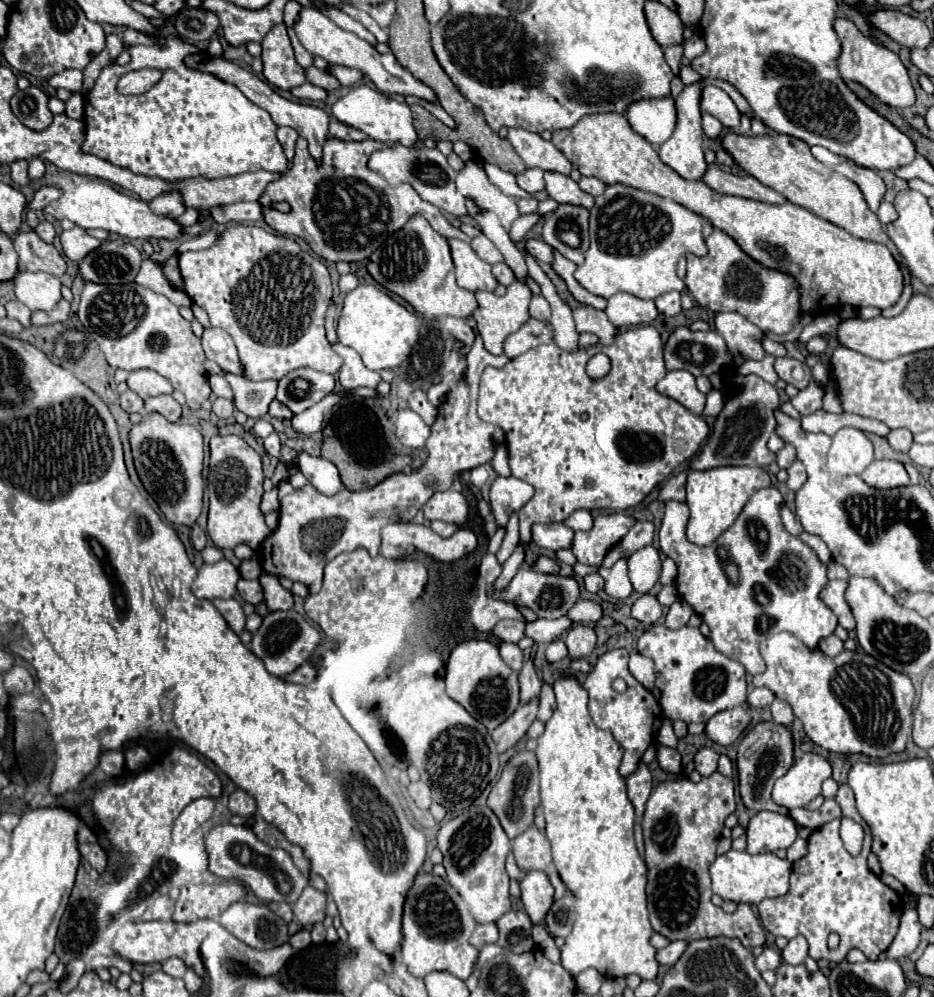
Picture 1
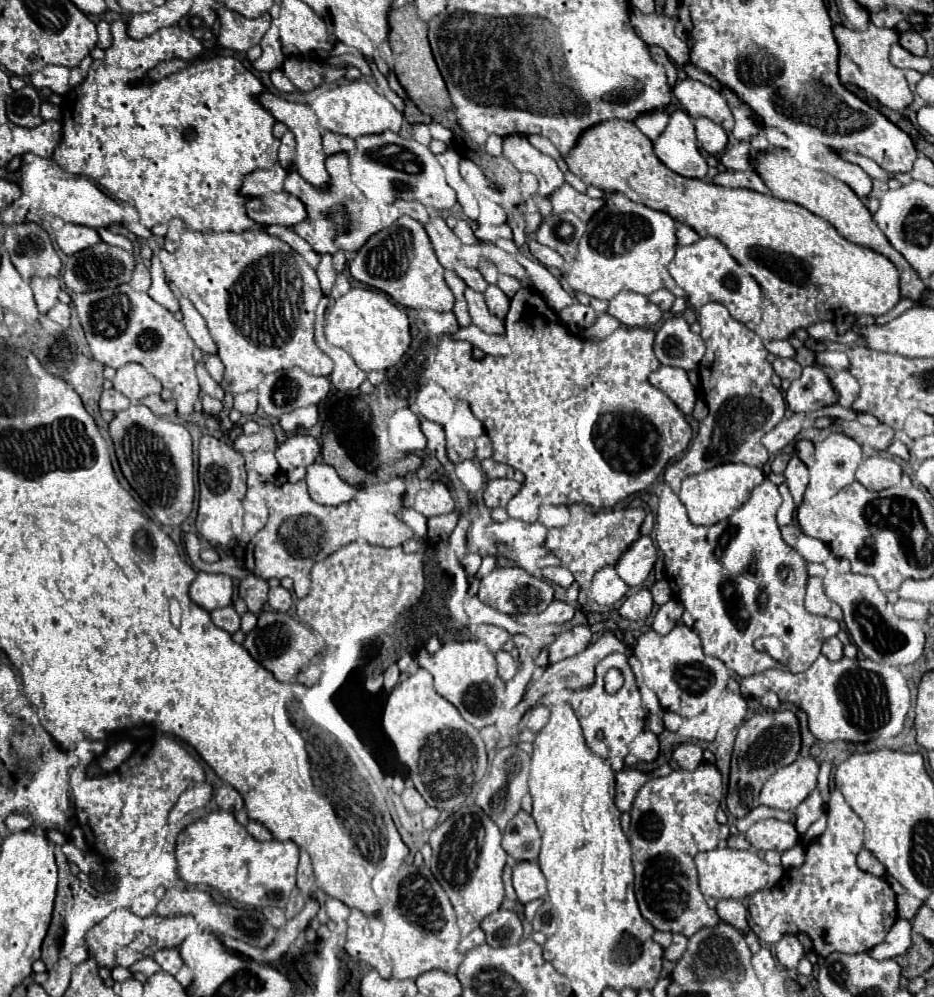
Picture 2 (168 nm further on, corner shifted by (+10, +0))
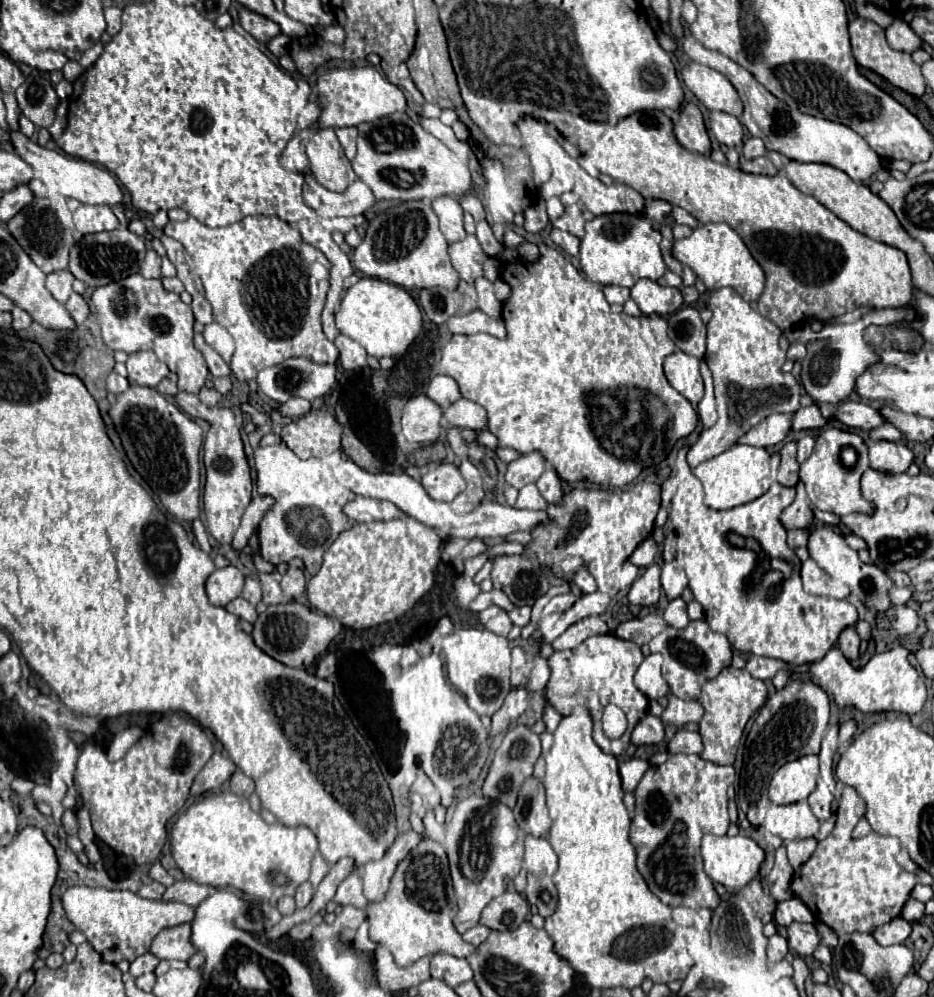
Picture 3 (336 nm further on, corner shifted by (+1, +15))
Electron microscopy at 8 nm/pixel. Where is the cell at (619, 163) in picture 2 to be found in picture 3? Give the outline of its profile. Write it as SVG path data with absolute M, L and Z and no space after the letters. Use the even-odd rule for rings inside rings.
M649 110L649 120L643 112L635 112L619 124L607 128L603 136L593 144L589 158L599 168L601 174L611 176L615 182L635 188L645 200L661 198L673 206L685 208L699 224L725 222L729 224L745 242L753 258L761 264L767 276L763 294L759 296L759 314L787 330L793 324L803 322L805 316L817 316L829 320L851 312L853 306L871 308L903 308L911 300L913 284L907 266L907 256L883 242L871 240L869 236L853 230L841 218L837 218L829 208L819 204L813 196L799 192L785 174L763 176L747 174L739 168L727 164L717 164L707 154L697 154L685 150L673 136L673 122L661 110Z

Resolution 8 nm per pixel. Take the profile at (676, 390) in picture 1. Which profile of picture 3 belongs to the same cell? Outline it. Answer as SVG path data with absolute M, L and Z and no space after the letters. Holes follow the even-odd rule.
M675 350L665 358L665 376L669 384L683 394L693 406L703 398L703 380L699 374L699 358L689 356L681 350Z

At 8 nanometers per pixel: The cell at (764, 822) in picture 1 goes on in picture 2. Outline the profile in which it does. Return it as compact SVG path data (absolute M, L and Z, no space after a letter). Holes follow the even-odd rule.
M764 819L754 823L746 831L746 841L750 841L752 847L758 851L776 849L782 853L798 843L798 833L792 823L784 823L778 819Z

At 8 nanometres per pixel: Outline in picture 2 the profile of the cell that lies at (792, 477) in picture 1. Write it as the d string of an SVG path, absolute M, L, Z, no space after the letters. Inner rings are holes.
M792 455L792 459L788 461L788 467L784 471L784 477L786 477L786 485L790 487L794 501L800 503L804 489L808 485L808 467L796 455Z

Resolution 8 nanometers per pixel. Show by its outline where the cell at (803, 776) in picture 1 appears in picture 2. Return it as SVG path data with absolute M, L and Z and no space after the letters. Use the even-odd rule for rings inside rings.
M798 757L764 783L758 801L768 807L794 811L816 789L816 775L818 763L812 757Z

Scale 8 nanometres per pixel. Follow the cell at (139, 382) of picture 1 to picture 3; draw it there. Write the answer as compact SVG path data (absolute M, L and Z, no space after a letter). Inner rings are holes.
M151 350L129 354L129 360L125 364L129 372L129 382L139 386L155 388L163 378L169 376L169 368L161 360L157 360L157 356Z

